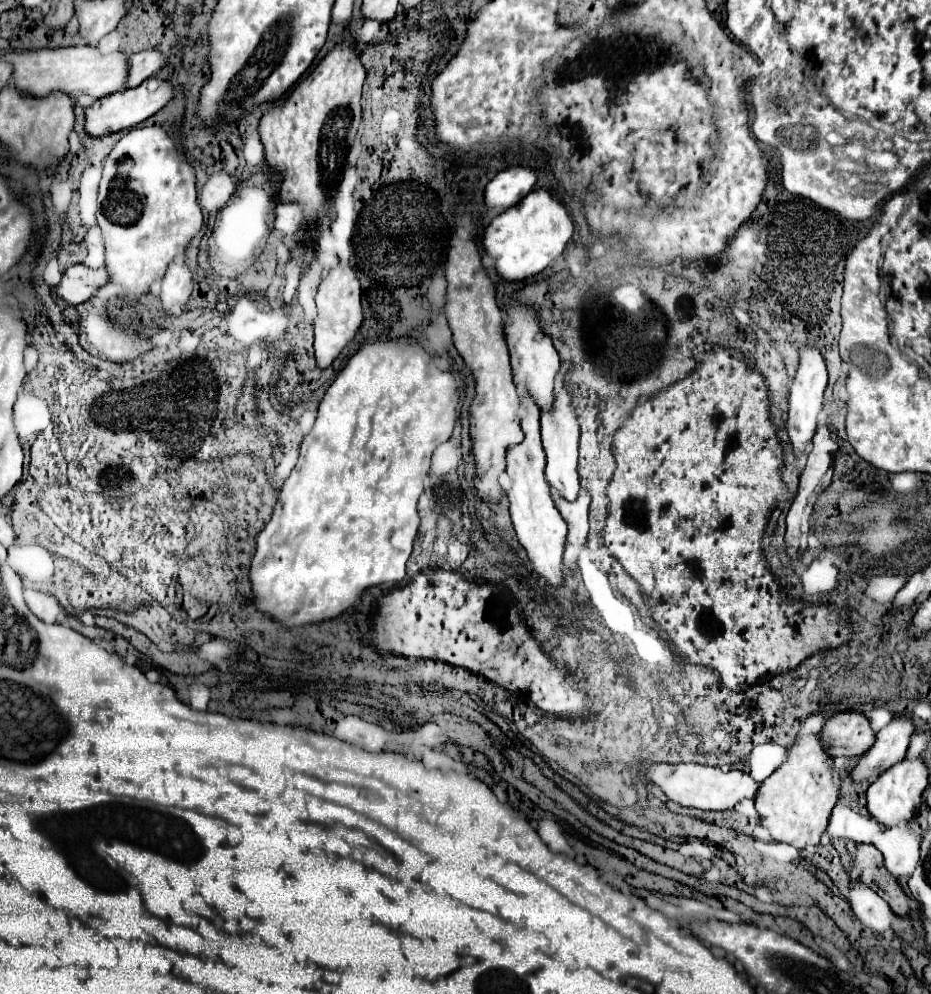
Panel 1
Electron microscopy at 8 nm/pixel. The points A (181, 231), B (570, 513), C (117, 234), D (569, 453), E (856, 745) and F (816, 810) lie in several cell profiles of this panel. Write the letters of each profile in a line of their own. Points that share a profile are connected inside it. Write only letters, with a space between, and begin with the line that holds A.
A C
B
D
E
F

